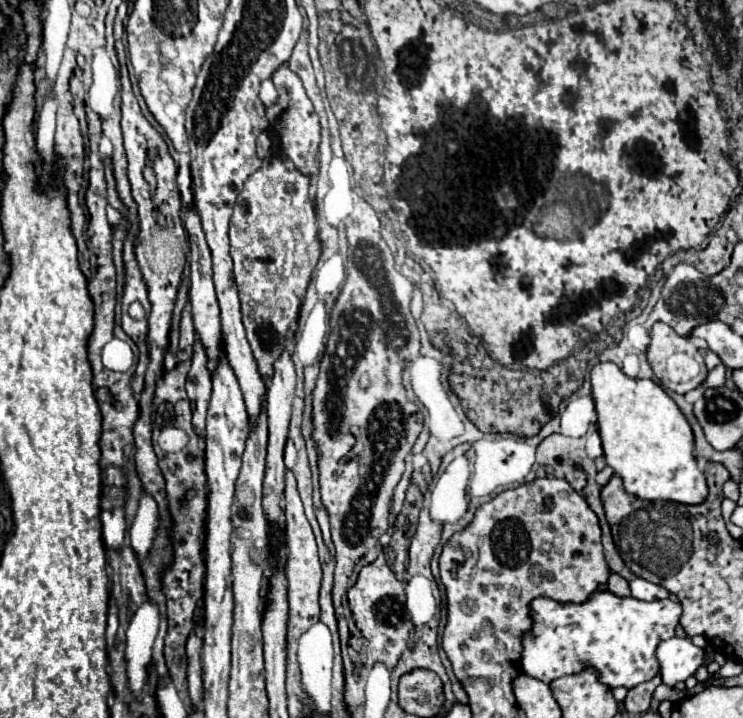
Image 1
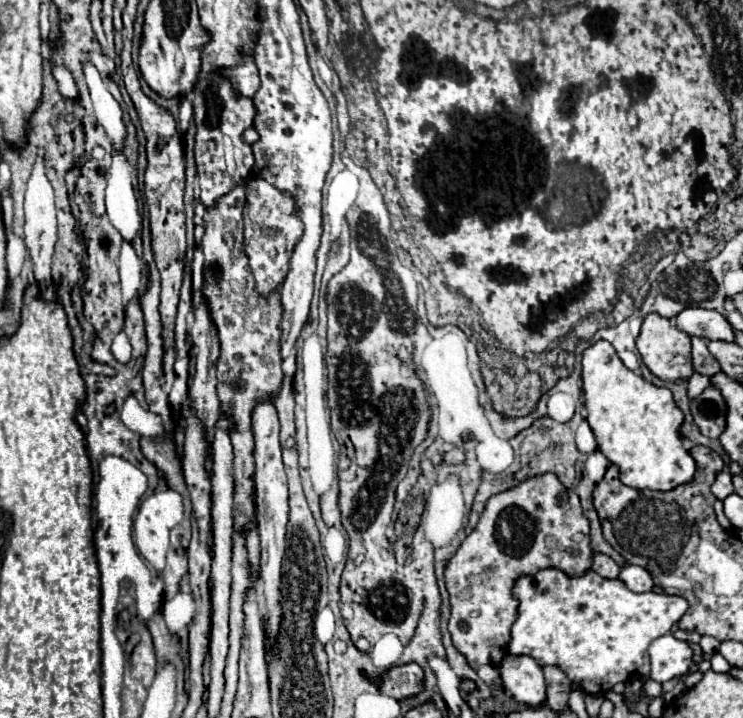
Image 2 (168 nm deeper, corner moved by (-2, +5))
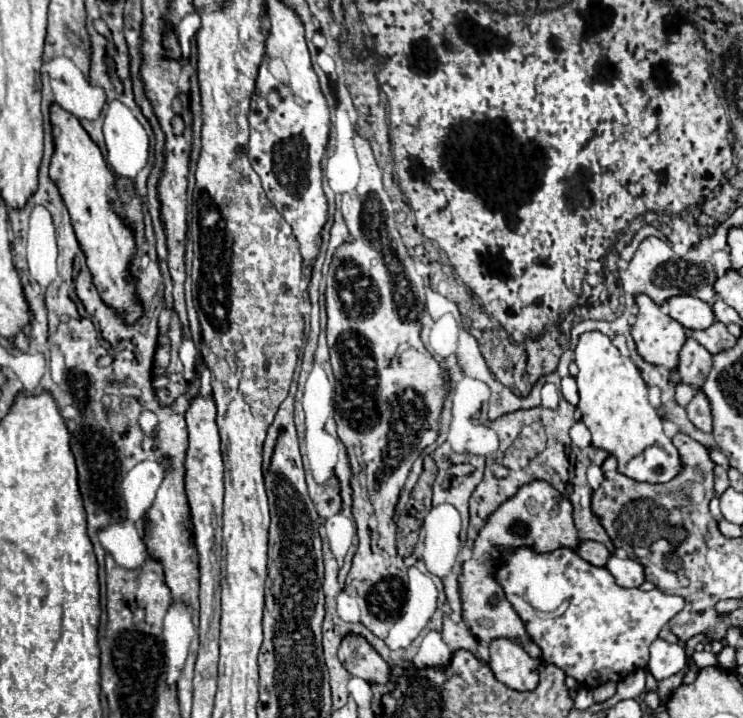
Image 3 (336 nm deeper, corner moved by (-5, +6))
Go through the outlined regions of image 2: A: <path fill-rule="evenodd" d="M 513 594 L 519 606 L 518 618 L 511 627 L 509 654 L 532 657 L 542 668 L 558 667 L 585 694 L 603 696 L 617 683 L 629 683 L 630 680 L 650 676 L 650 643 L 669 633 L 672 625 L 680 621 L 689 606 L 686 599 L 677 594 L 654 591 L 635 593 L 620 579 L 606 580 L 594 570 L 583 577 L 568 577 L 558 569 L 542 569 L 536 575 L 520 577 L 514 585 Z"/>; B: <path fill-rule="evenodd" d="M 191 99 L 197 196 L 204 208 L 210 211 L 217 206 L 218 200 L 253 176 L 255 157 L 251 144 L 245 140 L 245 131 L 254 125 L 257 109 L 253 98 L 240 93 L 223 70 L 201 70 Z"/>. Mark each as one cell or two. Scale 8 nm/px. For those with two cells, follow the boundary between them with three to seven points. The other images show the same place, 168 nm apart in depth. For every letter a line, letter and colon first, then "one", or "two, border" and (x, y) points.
A: one
B: one

